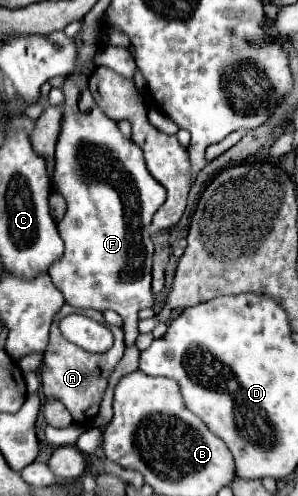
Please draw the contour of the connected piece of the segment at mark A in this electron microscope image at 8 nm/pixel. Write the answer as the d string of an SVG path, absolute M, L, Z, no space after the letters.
M56 315L52 329L50 329L50 345L46 349L44 365L42 365L42 393L46 399L58 399L70 411L74 423L82 425L82 423L90 423L100 409L102 395L108 387L108 377L124 353L124 331L122 331L122 327L104 323L114 333L112 349L108 349L106 353L88 353L82 347L66 341L62 337L60 327L58 327L62 319L64 319L62 315Z

